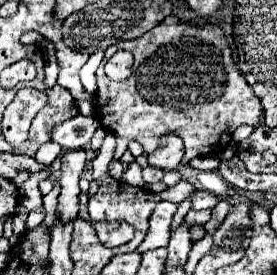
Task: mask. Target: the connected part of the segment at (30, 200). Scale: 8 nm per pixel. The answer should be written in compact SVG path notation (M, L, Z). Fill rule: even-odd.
M40 171L40 173L36 173L36 175L32 175L18 191L20 191L20 205L24 205L28 211L40 211L42 207L42 193L40 193L40 189L38 189L38 183L42 181L42 179L46 179L48 177L48 173L44 171Z

